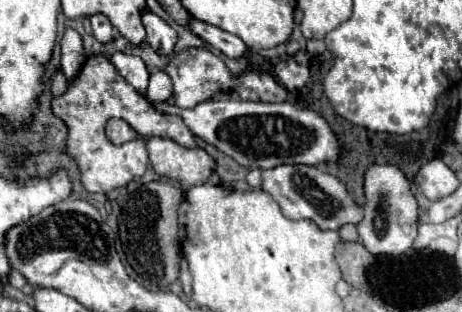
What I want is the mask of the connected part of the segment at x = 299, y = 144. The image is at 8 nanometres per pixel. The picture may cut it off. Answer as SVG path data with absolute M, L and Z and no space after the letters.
M233 98L205 100L195 108L180 109L166 102L153 104L167 114L178 114L187 128L203 142L231 156L245 168L275 168L279 164L321 164L337 160L341 144L337 142L329 124L313 110L297 108L289 102L265 104L265 102L243 102Z

